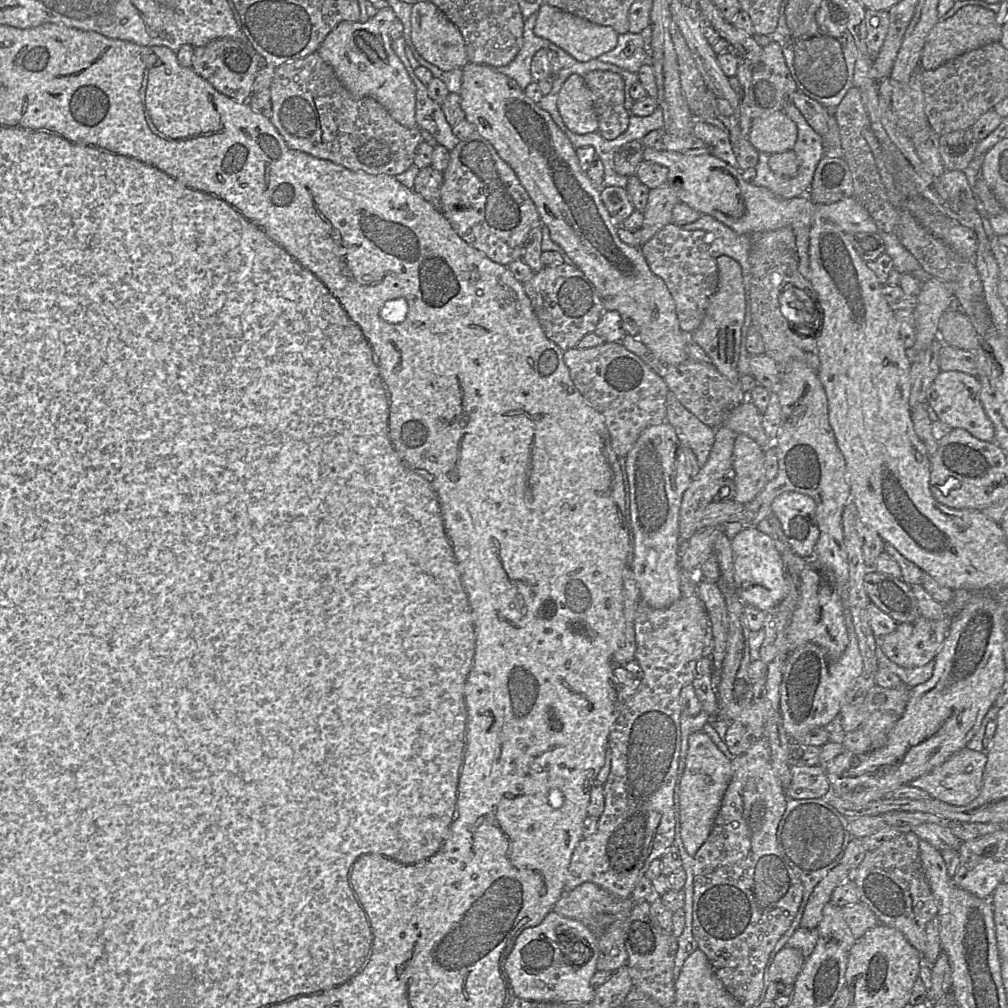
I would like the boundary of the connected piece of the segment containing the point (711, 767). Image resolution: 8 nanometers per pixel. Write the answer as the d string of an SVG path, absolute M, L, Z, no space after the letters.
M698 731L689 736L684 770L675 786L674 804L675 812L678 811L683 845L692 857L712 830L722 798L731 780L731 774L731 761L706 733Z

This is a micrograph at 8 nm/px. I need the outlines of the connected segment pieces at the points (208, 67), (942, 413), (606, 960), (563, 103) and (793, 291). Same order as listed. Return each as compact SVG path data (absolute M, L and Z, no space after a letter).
M224 37L212 40L204 46L195 47L191 68L218 92L235 102L244 103L252 94L252 85L256 74L265 66L264 58L254 50L246 39Z
M940 371L928 391L927 403L942 423L953 429L965 429L981 441L994 442L994 425L982 407L980 389L980 382L976 376L959 371Z
M585 882L572 890L565 890L552 911L561 916L578 920L587 926L598 940L597 970L614 972L627 962L628 955L624 946L625 921L634 903L632 899L620 900L598 885Z
M572 74L567 78L559 91L557 108L571 132L585 135L598 131L592 95L583 77Z
M795 286L786 287L779 295L779 303L782 315L789 322L789 327L793 328L801 326L802 331L797 330L797 334L803 337L810 337L816 335L820 328L820 313L818 313L817 307L812 299L801 289Z

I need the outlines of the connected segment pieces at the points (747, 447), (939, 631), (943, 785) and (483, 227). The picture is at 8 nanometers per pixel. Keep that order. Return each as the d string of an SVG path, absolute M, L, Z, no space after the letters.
M738 434L734 443L732 470L735 472L736 495L734 500L738 503L751 502L768 483L764 467L765 448L759 446L753 439L745 434Z
M922 616L911 623L897 624L895 630L880 638L879 648L892 662L914 668L933 661L950 628L950 617L929 620Z
M964 747L954 753L940 766L912 780L908 785L926 791L930 797L935 800L954 806L966 806L971 803L980 792L986 761L986 753Z
M474 132L450 151L449 164L443 173L441 212L459 237L498 264L507 266L521 259L528 233L542 223L535 204L514 170L498 155L492 144Z

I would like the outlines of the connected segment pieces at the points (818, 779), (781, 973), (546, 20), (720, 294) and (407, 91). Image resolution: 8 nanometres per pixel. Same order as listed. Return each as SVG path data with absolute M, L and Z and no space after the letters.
M791 766L791 781L786 790L788 798L812 799L831 794L826 770L817 766Z
M787 946L783 947L775 955L768 968L768 980L770 983L793 985L805 960L800 950Z
M544 3L539 7L534 32L536 36L561 48L578 62L588 62L611 51L618 39L618 34L609 26L597 25Z
M729 256L718 257L716 265L718 269L717 290L708 301L702 323L690 335L723 376L733 383L739 383L740 376L737 365L740 355L741 329L746 309L742 272L739 263Z
M388 6L364 23L342 21L327 35L316 52L333 68L338 80L354 98L371 97L400 125L416 128L415 85L392 49L389 35L396 19L394 11Z

